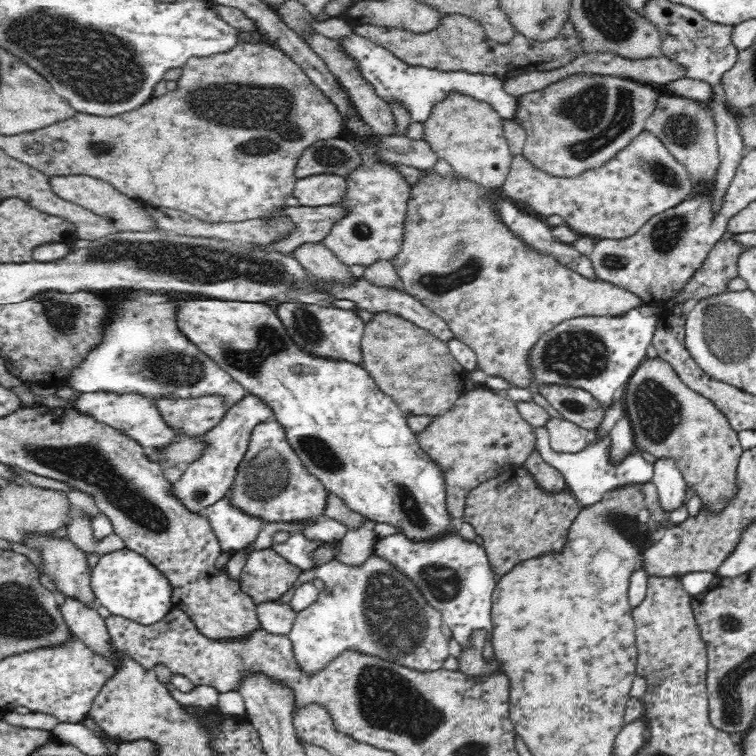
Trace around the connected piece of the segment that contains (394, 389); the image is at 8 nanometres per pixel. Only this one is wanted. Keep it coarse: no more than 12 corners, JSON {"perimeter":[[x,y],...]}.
{"perimeter":[[392,314],[362,368],[404,416],[454,408],[468,376],[448,342]]}

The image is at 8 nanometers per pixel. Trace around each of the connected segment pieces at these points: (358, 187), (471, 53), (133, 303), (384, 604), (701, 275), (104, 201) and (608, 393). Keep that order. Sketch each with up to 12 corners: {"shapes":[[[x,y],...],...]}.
{"shapes":[[[386,162],[346,176],[322,244],[344,266],[402,252],[408,178]],[[464,14],[430,34],[354,32],[408,66],[492,74],[568,66],[584,52],[568,20],[560,38],[498,44]],[[108,294],[68,388],[246,396],[178,330],[178,298]],[[376,552],[312,570],[298,614],[256,606],[304,672],[358,650],[430,674],[442,614]],[[718,242],[664,310],[728,290],[742,244]],[[86,174],[48,176],[56,196],[116,224],[156,230],[154,220],[110,182]],[[660,308],[558,324],[530,352],[538,384],[608,408],[648,358]]]}

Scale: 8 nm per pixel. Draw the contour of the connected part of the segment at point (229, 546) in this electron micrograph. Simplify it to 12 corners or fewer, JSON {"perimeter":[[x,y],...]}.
{"perimeter":[[226,496],[206,506],[222,550],[252,544],[264,520],[242,514]]}

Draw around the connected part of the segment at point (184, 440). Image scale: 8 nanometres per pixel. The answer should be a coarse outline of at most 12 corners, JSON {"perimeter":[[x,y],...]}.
{"perimeter":[[182,436],[164,450],[146,450],[166,466],[192,464],[204,450],[202,438]]}

